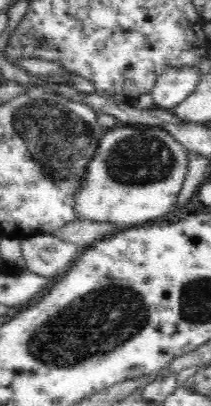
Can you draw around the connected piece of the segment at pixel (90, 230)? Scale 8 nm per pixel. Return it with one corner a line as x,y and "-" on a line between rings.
76,218
74,222
59,227
52,233
58,236
60,240
72,242
76,246
85,248
92,246
92,242
106,238
106,236
119,230
120,228
111,226
109,223
92,223
90,220

